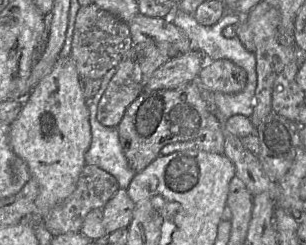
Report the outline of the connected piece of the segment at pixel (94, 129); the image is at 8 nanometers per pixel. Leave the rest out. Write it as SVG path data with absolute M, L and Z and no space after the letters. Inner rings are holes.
M116 67L108 70L101 79L97 93L87 101L92 141L85 154L85 161L87 164L95 165L113 175L118 181L119 187L127 189L137 172L130 167L123 153L117 128L104 126L97 119L99 101L115 73Z

